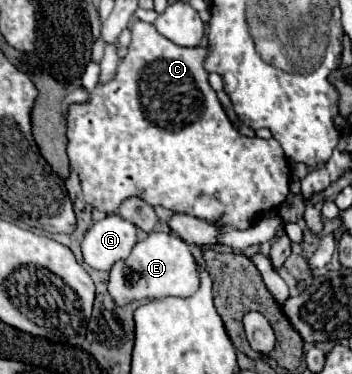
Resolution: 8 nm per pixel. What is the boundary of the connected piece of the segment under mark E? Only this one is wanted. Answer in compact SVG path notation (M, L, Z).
M151 233L133 247L133 253L125 261L117 261L117 265L109 271L109 293L117 305L125 305L135 299L159 299L169 295L189 297L197 289L197 261L189 245L175 233Z

